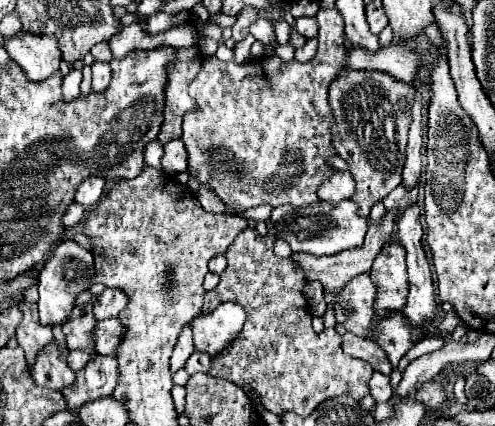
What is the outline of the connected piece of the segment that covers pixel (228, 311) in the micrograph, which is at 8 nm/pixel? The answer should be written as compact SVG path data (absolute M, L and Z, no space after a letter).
M224 302L212 312L198 314L190 326L194 330L194 346L196 350L208 352L210 356L216 356L238 336L242 330L246 316L244 308L236 302Z

